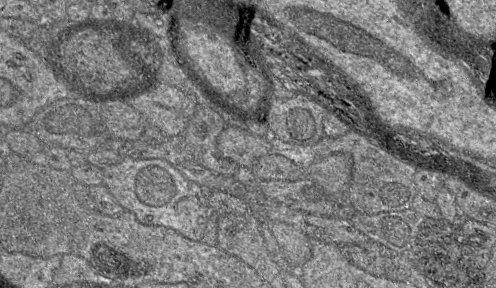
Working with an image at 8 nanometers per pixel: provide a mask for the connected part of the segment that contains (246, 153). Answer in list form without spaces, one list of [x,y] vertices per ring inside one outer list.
[[[226,126],[217,138],[222,157],[238,166],[251,167],[259,158],[270,153],[269,137],[260,137],[237,126]]]

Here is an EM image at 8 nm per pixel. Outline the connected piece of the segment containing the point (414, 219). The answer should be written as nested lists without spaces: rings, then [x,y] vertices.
[[[409,208],[397,212],[367,215],[354,211],[350,221],[370,241],[393,253],[409,252],[425,217]]]

